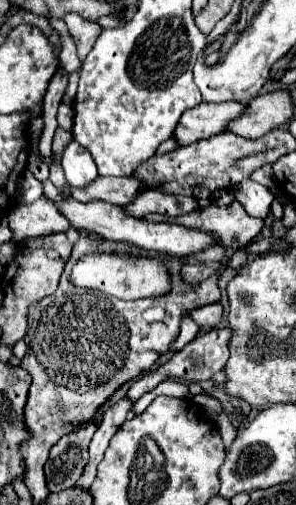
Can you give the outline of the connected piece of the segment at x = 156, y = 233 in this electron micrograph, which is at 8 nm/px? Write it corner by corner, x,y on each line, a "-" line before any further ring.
67,199
65,205
59,205
59,211
71,221
75,229
85,229
85,231
97,231
109,241
125,241
135,247
141,247
145,251
157,251
165,255
191,255
195,251
203,251
211,245
217,245
217,237
213,233
201,231
201,229
185,229
183,225
177,223
153,223
141,217
133,217
125,213
123,207
109,205
105,201
89,201
89,203
79,203
75,199

